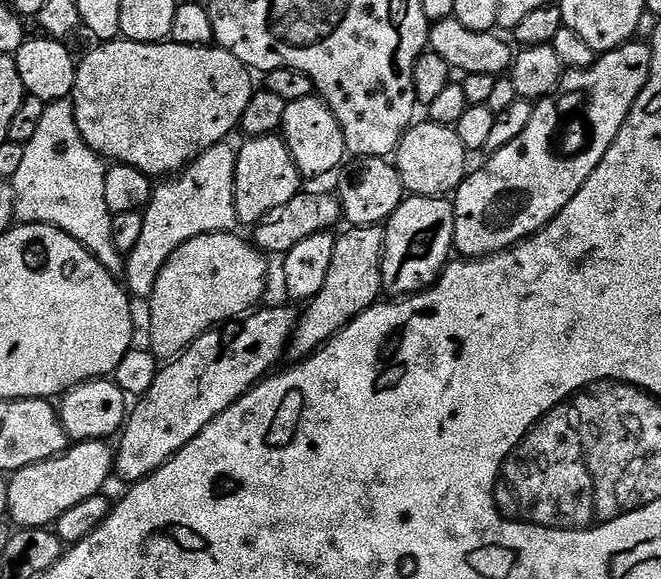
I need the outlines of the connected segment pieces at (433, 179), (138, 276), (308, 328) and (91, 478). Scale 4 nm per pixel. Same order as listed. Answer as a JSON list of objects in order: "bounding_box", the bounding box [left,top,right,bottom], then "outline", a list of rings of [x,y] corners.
[{"bounding_box":[394,122,470,196],"outline":[[[431,122],[413,123],[400,139],[394,153],[394,163],[404,183],[405,193],[413,196],[443,196],[455,193],[469,171],[470,153],[462,146],[455,127]]]},{"bounding_box":[123,142,237,297],"outline":[[[225,142],[216,144],[210,150],[203,152],[194,163],[189,164],[183,172],[157,183],[152,190],[152,201],[143,209],[144,221],[142,222],[142,234],[138,237],[138,244],[132,252],[127,253],[124,262],[123,283],[127,291],[133,297],[151,297],[154,290],[154,282],[158,282],[158,274],[162,266],[190,238],[198,238],[202,234],[214,234],[215,232],[231,232],[237,227],[236,219],[236,153],[235,147]]]},{"bounding_box":[290,226,384,358],"outline":[[[355,226],[349,232],[339,233],[334,246],[334,262],[330,262],[330,274],[322,290],[313,300],[307,301],[305,312],[299,313],[296,329],[292,331],[290,352],[296,358],[311,356],[316,349],[341,332],[349,322],[358,318],[367,308],[381,299],[382,258],[384,257],[384,228],[380,226]]]},{"bounding_box":[8,440,114,529],"outline":[[[102,440],[73,443],[67,453],[34,466],[19,468],[8,480],[8,516],[17,529],[48,528],[55,525],[66,510],[105,491],[104,483],[114,472],[114,448]]]}]

